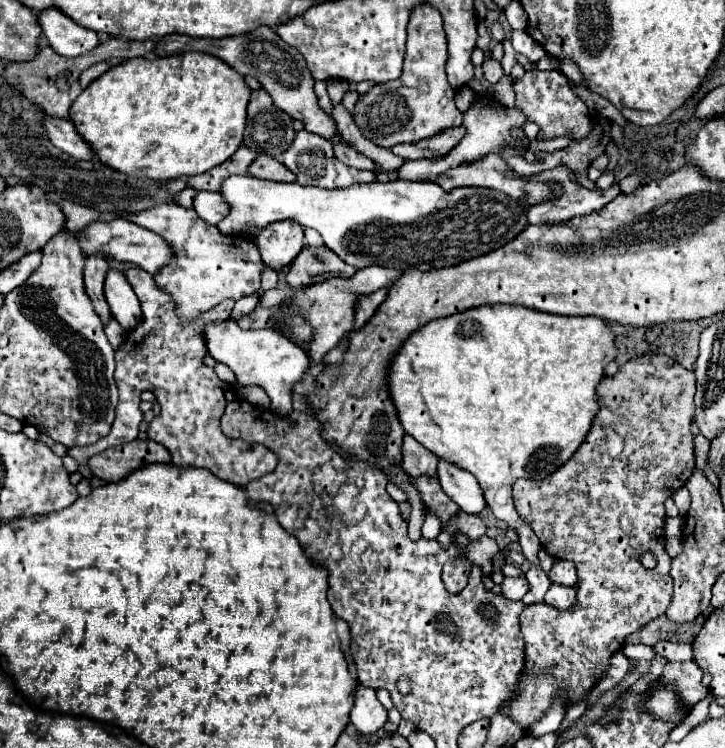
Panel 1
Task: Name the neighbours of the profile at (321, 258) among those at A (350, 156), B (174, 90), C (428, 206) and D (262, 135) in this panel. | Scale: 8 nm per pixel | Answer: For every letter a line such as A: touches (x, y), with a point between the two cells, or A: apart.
A: apart
B: apart
C: touches (341, 257)
D: apart

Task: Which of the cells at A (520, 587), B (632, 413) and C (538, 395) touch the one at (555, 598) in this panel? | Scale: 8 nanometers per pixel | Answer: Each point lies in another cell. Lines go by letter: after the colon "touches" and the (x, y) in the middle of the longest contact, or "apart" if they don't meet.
A: apart
B: touches (566, 607)
C: touches (545, 592)

